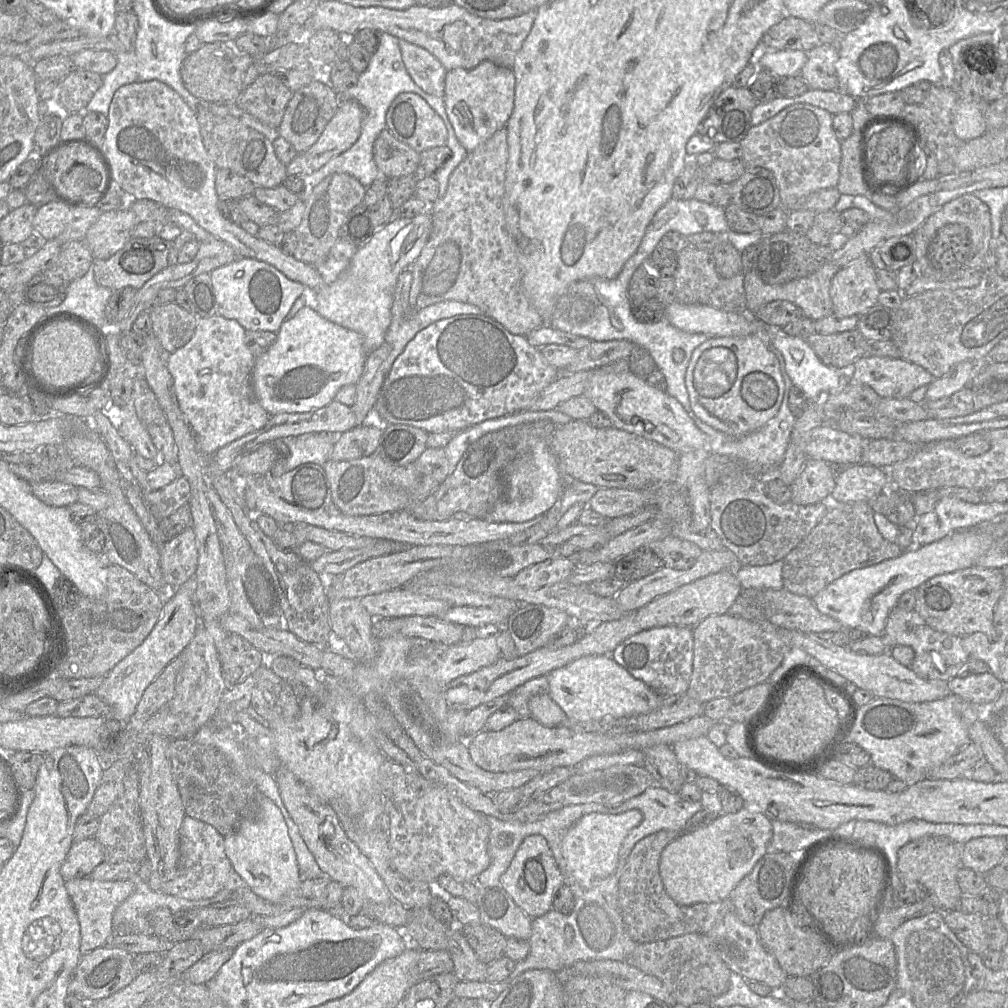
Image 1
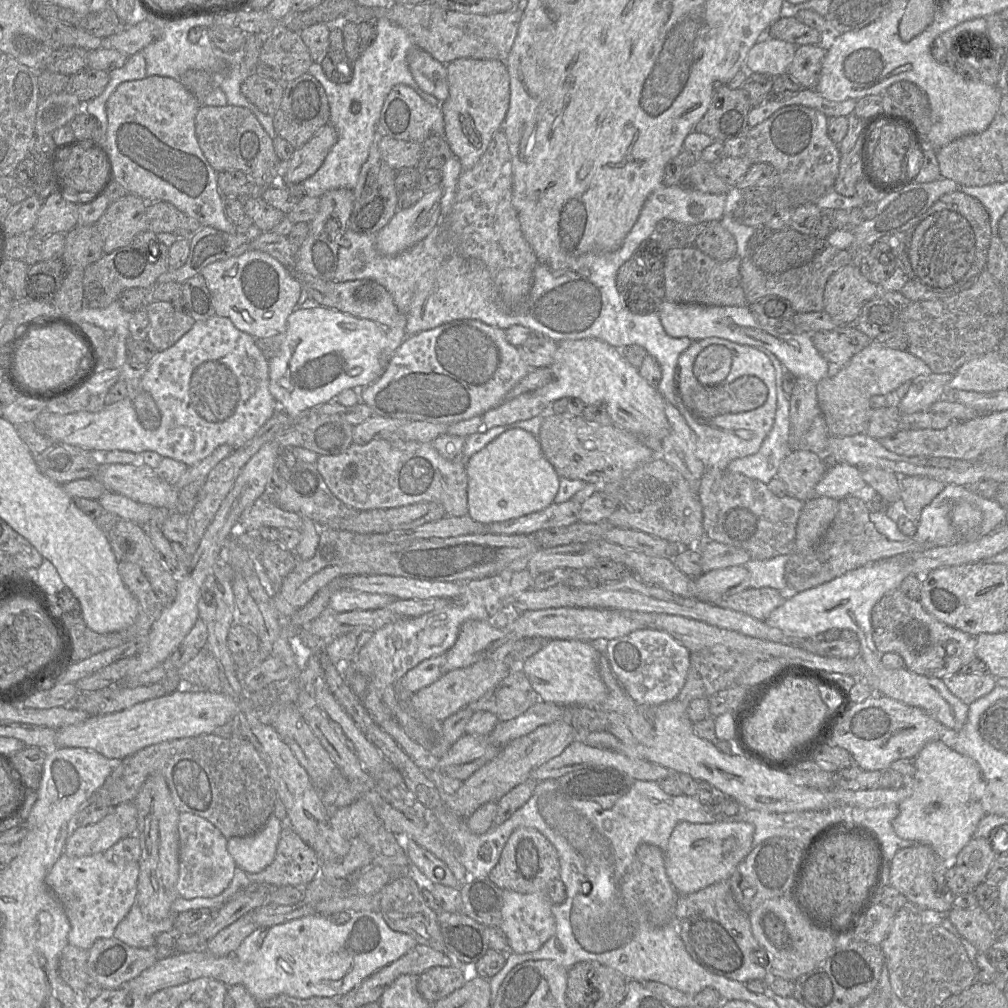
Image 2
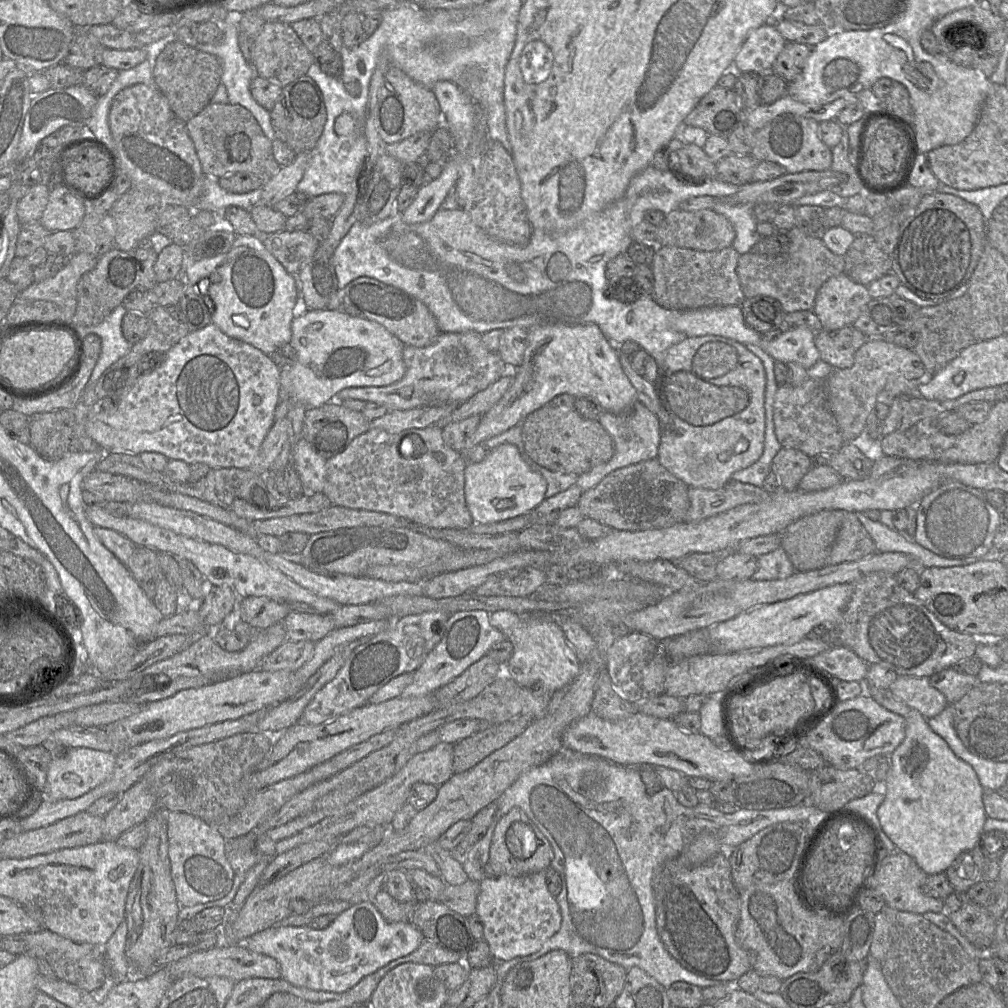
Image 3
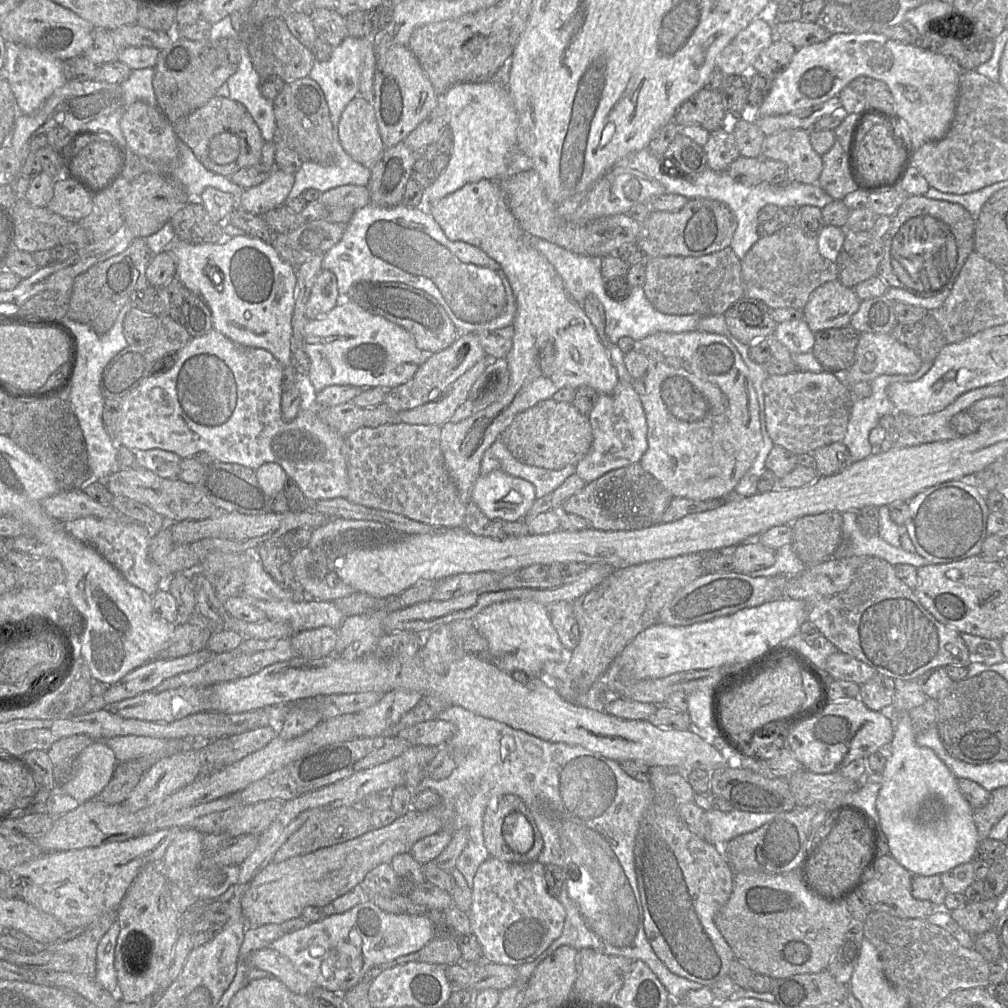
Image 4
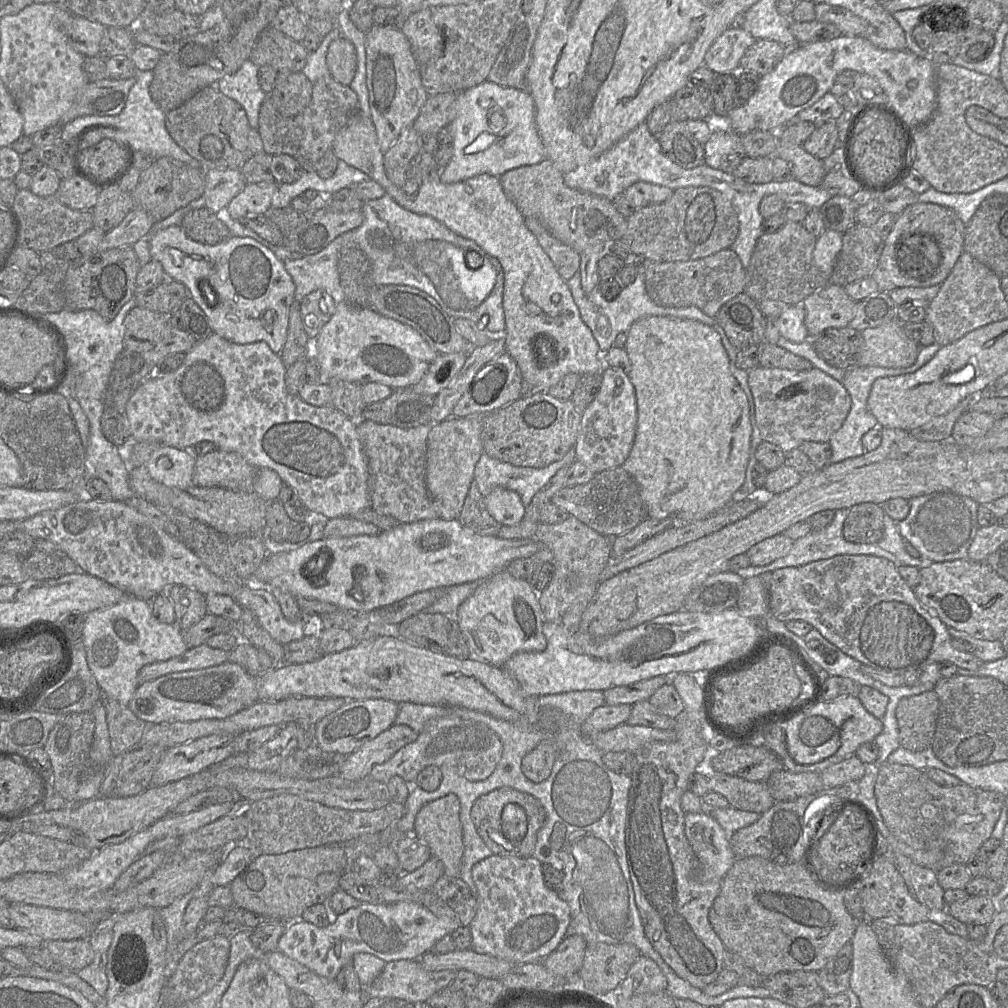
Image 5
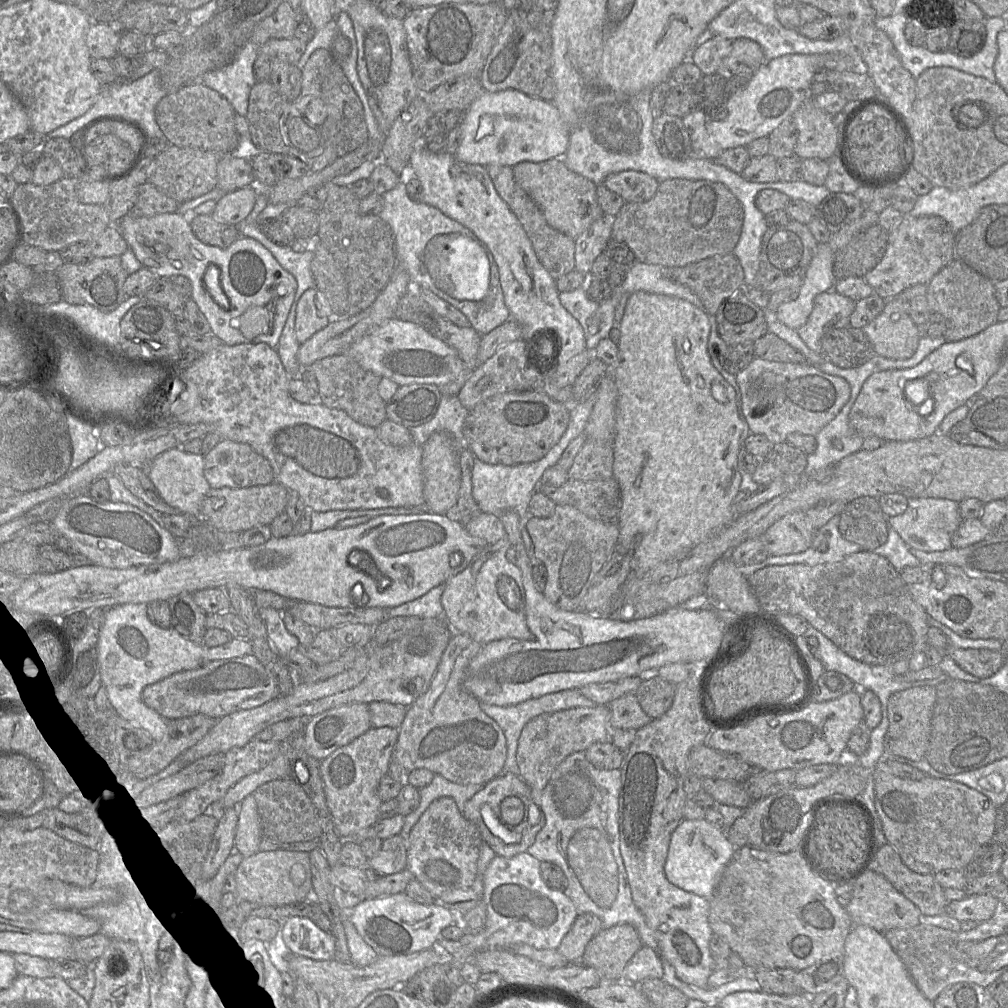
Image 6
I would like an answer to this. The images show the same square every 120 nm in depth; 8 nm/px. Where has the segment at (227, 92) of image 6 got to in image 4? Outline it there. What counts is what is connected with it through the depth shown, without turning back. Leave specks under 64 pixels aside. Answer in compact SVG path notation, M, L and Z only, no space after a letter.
M246 43L241 44L241 59L237 70L226 81L229 89L229 99L242 103L252 115L265 141L273 141L277 124L275 121L273 101L265 98L259 90L260 75L255 70Z

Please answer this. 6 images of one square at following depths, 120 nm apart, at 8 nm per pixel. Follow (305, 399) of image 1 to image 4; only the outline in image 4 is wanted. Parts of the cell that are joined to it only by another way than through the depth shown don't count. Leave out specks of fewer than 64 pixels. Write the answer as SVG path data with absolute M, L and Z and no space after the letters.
M340 297L340 302L326 315L307 320L303 330L302 348L310 358L308 381L316 392L331 385L392 389L409 381L427 356L417 347L408 331L382 316L370 313L346 297Z

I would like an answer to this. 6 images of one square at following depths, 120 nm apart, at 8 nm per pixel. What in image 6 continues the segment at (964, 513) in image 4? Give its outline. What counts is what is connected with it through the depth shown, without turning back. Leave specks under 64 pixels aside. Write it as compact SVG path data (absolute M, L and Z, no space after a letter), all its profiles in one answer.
M941 498L909 499L906 511L898 516L889 517L888 524L900 535L910 549L924 552L937 552L952 547L951 538L963 518L959 512L959 503Z

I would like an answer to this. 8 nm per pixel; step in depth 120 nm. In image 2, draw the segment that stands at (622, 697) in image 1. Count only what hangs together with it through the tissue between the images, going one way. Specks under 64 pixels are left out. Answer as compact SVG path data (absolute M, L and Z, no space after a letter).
M550 639L535 654L516 664L539 695L540 701L563 706L599 707L607 689L599 674L602 653L594 644L577 640Z

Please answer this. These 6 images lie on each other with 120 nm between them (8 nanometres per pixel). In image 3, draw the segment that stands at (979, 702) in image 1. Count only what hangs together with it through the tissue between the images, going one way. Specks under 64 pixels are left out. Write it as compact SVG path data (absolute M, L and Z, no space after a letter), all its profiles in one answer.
M946 668L929 677L931 686L940 691L949 705L959 701L980 683L977 676L957 673L954 668Z

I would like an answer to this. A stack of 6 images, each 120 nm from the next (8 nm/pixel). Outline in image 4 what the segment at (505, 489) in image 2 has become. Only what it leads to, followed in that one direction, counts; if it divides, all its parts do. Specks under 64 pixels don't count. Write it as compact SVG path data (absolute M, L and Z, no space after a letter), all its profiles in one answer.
M501 470L480 475L471 493L486 517L507 522L523 520L535 500L533 484Z

